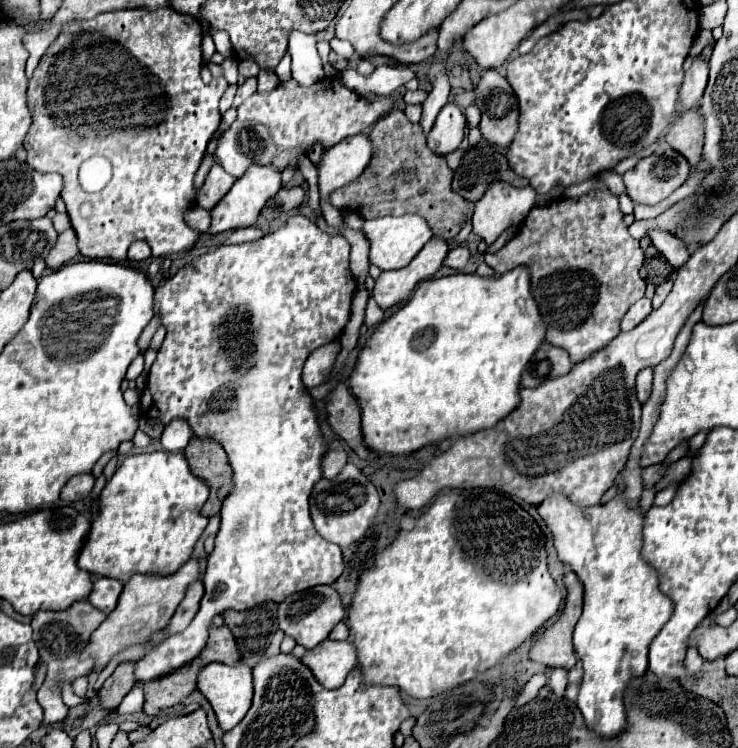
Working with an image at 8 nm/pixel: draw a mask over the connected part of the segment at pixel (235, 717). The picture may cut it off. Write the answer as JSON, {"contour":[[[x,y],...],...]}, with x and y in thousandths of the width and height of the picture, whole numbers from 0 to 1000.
{"contour":[[[285,886],[274,894],[268,902],[268,921],[276,926],[276,932],[285,937],[295,967],[304,977],[312,977],[317,969],[322,969],[341,940],[341,894],[333,886],[322,889],[306,889],[306,886]]]}

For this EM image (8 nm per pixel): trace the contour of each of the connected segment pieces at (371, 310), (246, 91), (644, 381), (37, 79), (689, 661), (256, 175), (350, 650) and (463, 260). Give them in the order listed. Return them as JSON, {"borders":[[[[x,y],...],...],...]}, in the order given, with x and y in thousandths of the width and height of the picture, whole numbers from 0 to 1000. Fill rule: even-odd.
{"borders":[[[[507,400],[499,402],[499,410],[496,410],[496,424],[493,424],[493,434],[499,437],[507,437],[512,432],[518,432],[523,424],[523,416],[518,410],[512,410],[512,405]]],[[[347,103],[333,106],[333,108],[322,116],[322,124],[320,124],[320,130],[317,130],[317,143],[325,143],[341,124],[347,124],[347,116],[350,116]]],[[[870,493],[864,499],[862,507],[862,525],[864,525],[864,536],[875,539],[881,525],[883,525],[883,493]]],[[[214,9],[214,12],[163,12],[163,15],[149,15],[149,17],[136,17],[133,23],[122,25],[122,28],[98,28],[89,31],[81,49],[68,60],[68,68],[62,68],[62,74],[54,79],[41,114],[38,114],[38,143],[43,151],[43,167],[41,175],[35,180],[35,191],[33,199],[38,202],[38,221],[54,231],[65,231],[65,229],[76,229],[87,237],[87,255],[84,255],[84,266],[89,271],[98,303],[106,314],[106,333],[117,346],[133,349],[133,346],[152,346],[152,352],[165,352],[171,346],[171,336],[176,330],[179,322],[184,320],[195,320],[203,333],[206,333],[206,344],[211,346],[222,346],[222,344],[233,344],[233,341],[244,341],[255,333],[260,333],[268,320],[271,320],[271,309],[257,306],[249,287],[257,277],[263,277],[266,271],[266,250],[263,250],[263,234],[276,213],[282,189],[287,186],[287,180],[295,175],[298,170],[298,146],[295,146],[295,135],[301,130],[301,124],[306,122],[309,111],[304,103],[290,104],[285,111],[276,111],[271,103],[271,82],[274,79],[274,39],[266,23],[260,20],[249,20],[236,15],[233,9]],[[127,207],[138,207],[152,218],[154,234],[149,239],[149,245],[130,258],[119,258],[111,253],[108,242],[106,242],[106,226],[108,221],[127,210]]],[[[935,865],[930,872],[930,881],[927,886],[935,892],[935,897],[946,897],[951,892],[951,878],[942,865]]],[[[339,223],[328,239],[322,239],[314,253],[306,258],[306,263],[287,279],[287,303],[285,311],[301,311],[312,306],[339,303],[347,298],[352,282],[369,266],[379,253],[379,231],[371,229],[371,223]]],[[[442,854],[417,870],[409,884],[442,921],[458,921],[466,916],[472,900],[485,889],[485,876],[480,860]]],[[[623,328],[623,330],[618,330],[618,333],[612,333],[612,336],[607,338],[607,344],[602,346],[602,357],[626,360],[634,349],[637,349],[637,336],[631,333],[631,328]]]]}

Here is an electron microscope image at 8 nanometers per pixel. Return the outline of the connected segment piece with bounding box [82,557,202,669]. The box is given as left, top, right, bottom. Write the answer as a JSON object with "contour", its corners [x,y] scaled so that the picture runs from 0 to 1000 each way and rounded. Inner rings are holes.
{"contour":[[[260,745],[252,750],[238,766],[233,769],[179,769],[179,774],[168,782],[168,790],[160,801],[160,811],[141,828],[141,833],[127,844],[122,852],[119,865],[111,876],[122,876],[130,881],[130,894],[141,894],[144,886],[152,881],[154,873],[171,868],[173,862],[182,862],[187,857],[195,857],[209,844],[220,841],[230,825],[236,822],[238,811],[252,795],[252,787],[274,771],[271,766],[271,747]]]}

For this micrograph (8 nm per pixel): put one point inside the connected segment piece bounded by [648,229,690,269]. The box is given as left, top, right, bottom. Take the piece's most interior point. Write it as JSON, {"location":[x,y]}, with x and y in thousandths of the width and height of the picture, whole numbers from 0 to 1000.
{"location":[911,332]}

